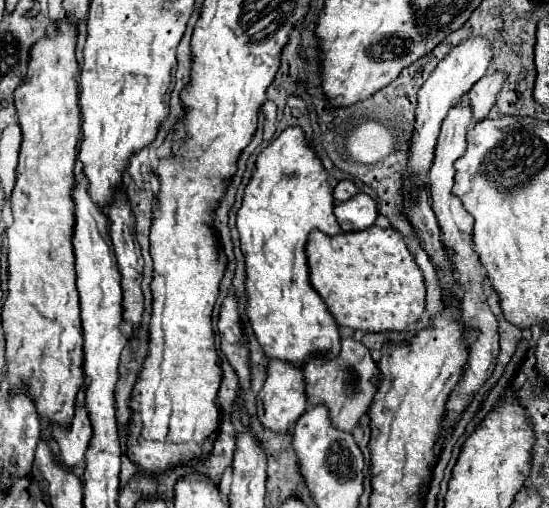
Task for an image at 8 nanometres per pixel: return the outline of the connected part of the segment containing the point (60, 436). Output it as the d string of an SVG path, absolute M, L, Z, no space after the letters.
M79 407L75 411L75 417L71 421L71 427L51 427L51 433L59 445L59 455L61 455L61 463L65 469L77 467L79 463L85 461L85 451L89 447L93 429L91 429L91 421L87 417L87 411L83 407Z

